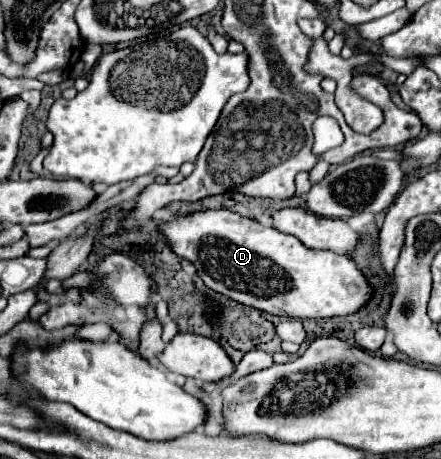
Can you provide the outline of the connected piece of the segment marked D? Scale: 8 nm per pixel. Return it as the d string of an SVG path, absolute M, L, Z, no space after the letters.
M225 209L201 211L201 213L187 215L187 217L175 217L173 221L165 223L161 231L167 237L171 249L179 257L189 259L197 267L199 277L209 289L241 305L249 305L253 309L267 311L271 315L287 315L287 317L297 317L297 319L343 317L343 315L351 315L363 309L373 295L373 289L367 277L363 275L363 271L357 267L357 263L349 255L307 249L293 235L275 231L273 227L265 227L233 211L225 211Z

